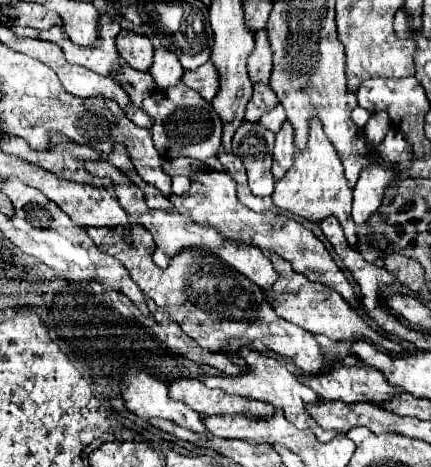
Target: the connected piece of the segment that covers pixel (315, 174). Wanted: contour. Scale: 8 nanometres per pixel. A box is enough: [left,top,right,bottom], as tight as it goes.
[273,118,357,248]

